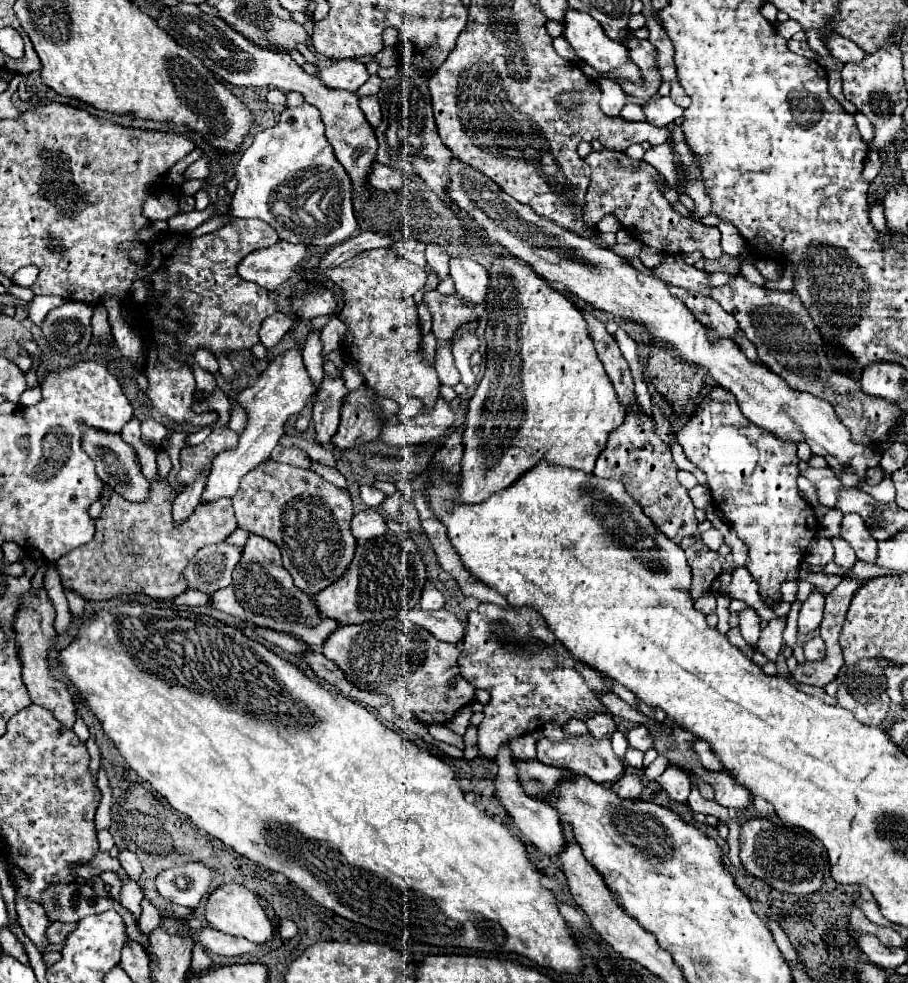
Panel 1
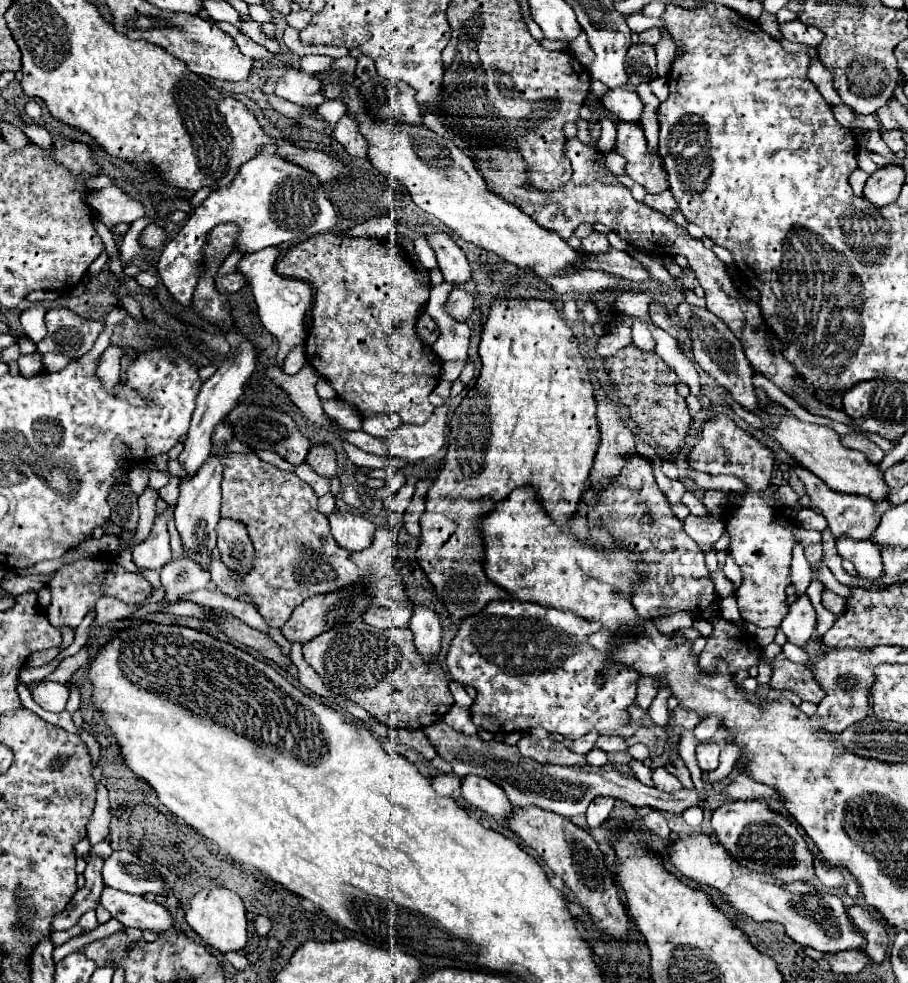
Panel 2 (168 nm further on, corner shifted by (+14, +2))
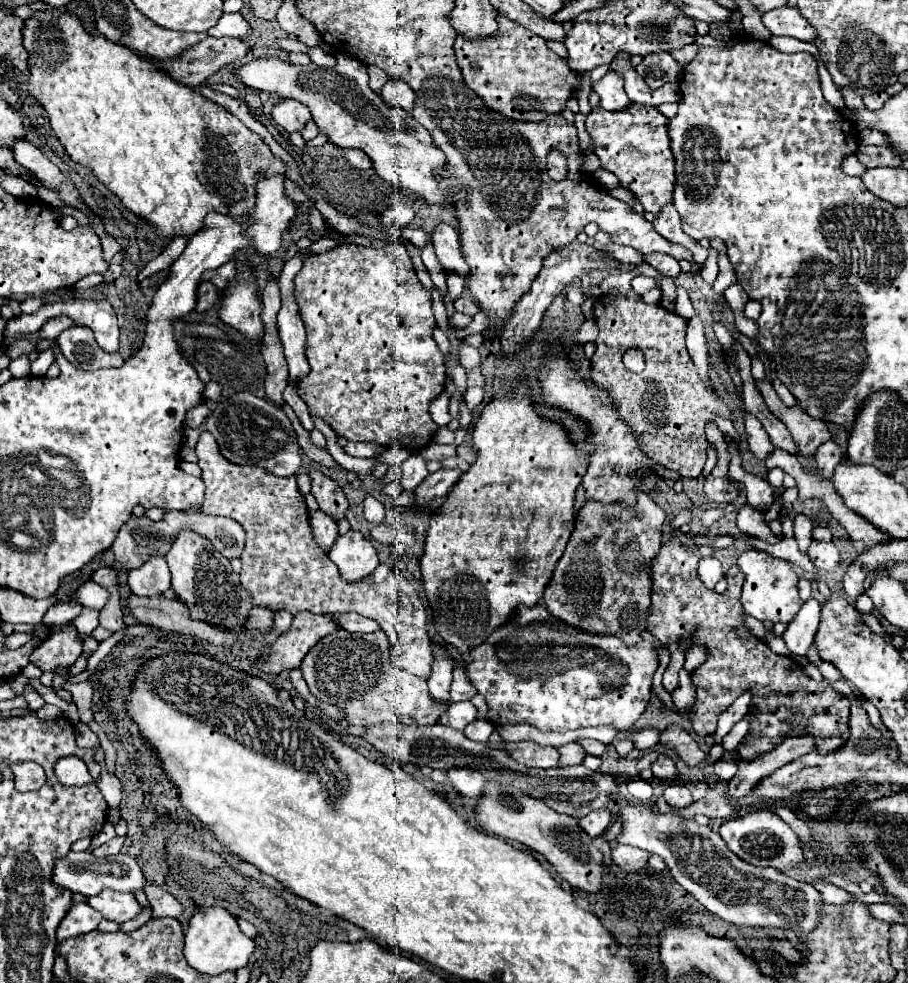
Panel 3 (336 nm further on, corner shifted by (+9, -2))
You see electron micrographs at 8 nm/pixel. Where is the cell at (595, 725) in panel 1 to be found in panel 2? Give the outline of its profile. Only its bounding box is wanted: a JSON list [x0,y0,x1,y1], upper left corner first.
[570,732,600,754]

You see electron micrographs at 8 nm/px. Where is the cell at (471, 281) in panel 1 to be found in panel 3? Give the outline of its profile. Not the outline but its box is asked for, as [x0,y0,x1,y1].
[433,222,469,278]

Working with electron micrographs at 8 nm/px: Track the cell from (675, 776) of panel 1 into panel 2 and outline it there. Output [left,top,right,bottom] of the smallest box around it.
[652,768,682,792]

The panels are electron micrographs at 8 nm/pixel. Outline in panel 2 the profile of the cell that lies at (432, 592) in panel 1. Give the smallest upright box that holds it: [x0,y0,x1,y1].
[410,604,442,658]

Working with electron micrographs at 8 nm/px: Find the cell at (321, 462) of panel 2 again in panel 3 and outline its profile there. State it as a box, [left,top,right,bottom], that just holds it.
[311,470,349,522]

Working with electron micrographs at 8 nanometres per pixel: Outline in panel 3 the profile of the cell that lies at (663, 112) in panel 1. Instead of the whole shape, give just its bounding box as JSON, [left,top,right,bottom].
[593,70,631,110]

